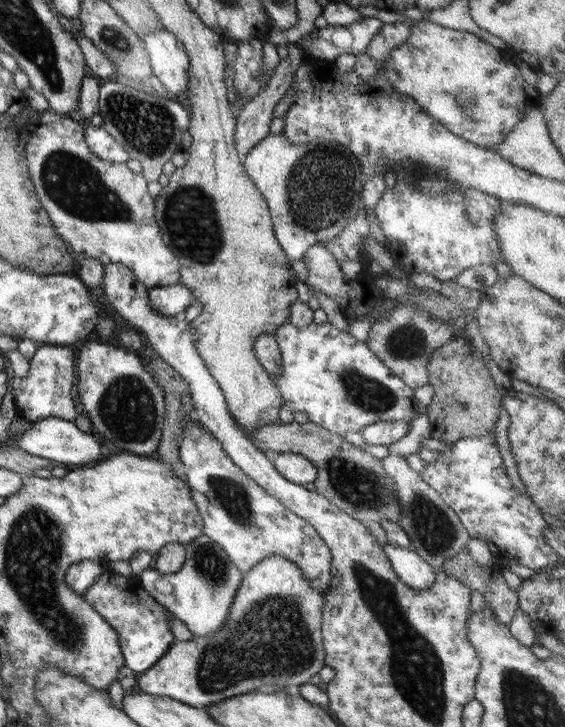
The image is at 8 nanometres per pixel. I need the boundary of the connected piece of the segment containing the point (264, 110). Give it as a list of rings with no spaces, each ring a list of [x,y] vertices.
[[[286,42],[286,48],[288,48],[288,56],[286,59],[281,59],[279,64],[276,65],[271,78],[268,80],[268,84],[266,84],[266,88],[258,96],[254,96],[252,101],[246,101],[235,116],[237,121],[235,127],[235,148],[240,153],[242,159],[270,133],[275,106],[292,86],[294,74],[296,74],[298,66],[300,66],[303,53],[300,52],[298,45],[294,42]]]

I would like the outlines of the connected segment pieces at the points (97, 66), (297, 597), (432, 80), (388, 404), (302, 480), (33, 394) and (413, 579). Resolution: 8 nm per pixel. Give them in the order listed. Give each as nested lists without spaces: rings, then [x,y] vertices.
[[[60,18],[60,21],[75,36],[78,46],[83,52],[86,66],[90,68],[89,72],[101,81],[114,79],[114,74],[116,74],[114,61],[104,55],[104,52],[100,51],[88,37],[84,36],[76,21],[65,20],[65,18]]]
[[[272,555],[262,559],[247,573],[239,586],[224,628],[214,636],[196,636],[191,642],[178,641],[146,672],[136,680],[140,691],[152,696],[166,696],[197,709],[208,709],[226,698],[262,690],[276,690],[276,687],[290,684],[304,685],[320,672],[325,665],[325,651],[322,638],[323,592],[313,588],[313,582],[304,577],[304,571],[292,561]]]
[[[426,17],[412,24],[408,40],[392,50],[390,60],[380,64],[378,72],[402,95],[408,95],[423,112],[439,121],[456,136],[484,149],[495,151],[530,106],[538,106],[540,95],[522,78],[518,63],[508,53],[492,46],[471,32],[444,28]]]
[[[313,320],[304,327],[296,327],[286,321],[276,329],[274,335],[280,350],[282,369],[272,380],[283,402],[291,406],[294,412],[304,412],[310,422],[324,426],[337,435],[344,435],[345,432],[360,431],[368,424],[380,421],[406,421],[410,424],[420,410],[424,410],[424,404],[415,398],[414,390],[396,376],[366,343],[358,341],[348,331],[341,331],[328,321],[318,324]]]
[[[266,451],[265,455],[273,462],[276,470],[296,484],[305,485],[308,482],[315,482],[318,472],[316,467],[304,455],[285,452],[277,453],[274,451]]]
[[[38,343],[34,356],[29,359],[28,376],[12,378],[12,391],[18,415],[29,422],[44,418],[62,418],[72,421],[78,416],[72,389],[74,376],[74,352],[72,346],[54,346],[54,344]]]
[[[384,544],[384,553],[388,557],[394,572],[399,580],[409,588],[416,591],[424,591],[432,587],[436,580],[436,570],[432,568],[412,548],[404,548],[400,544]]]

